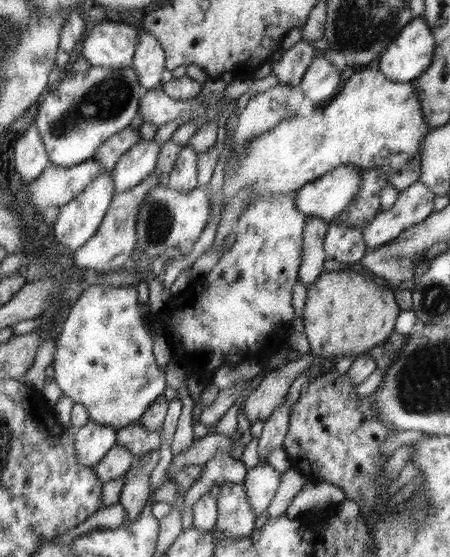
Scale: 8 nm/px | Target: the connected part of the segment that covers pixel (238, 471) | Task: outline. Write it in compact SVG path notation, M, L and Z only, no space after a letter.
M218 450L202 467L200 478L186 491L185 507L181 513L182 530L193 528L192 506L213 486L224 487L228 483L241 483L240 478L246 477L248 469L240 459L235 459L228 452Z

